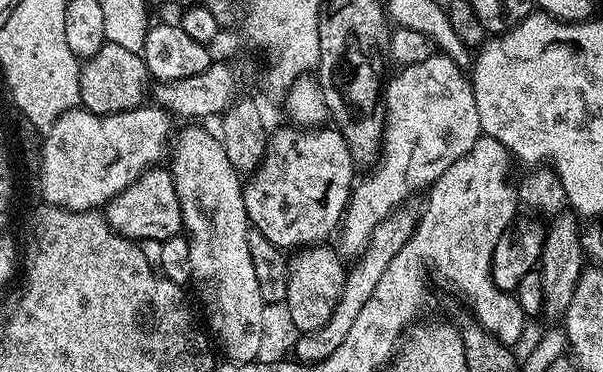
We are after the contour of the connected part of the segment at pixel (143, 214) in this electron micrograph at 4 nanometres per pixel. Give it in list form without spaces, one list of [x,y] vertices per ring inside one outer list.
[[[161,169],[144,170],[130,186],[123,188],[123,192],[119,192],[110,202],[105,203],[103,213],[114,232],[134,240],[146,238],[154,244],[178,237],[182,233],[181,204],[173,176],[168,169]]]

